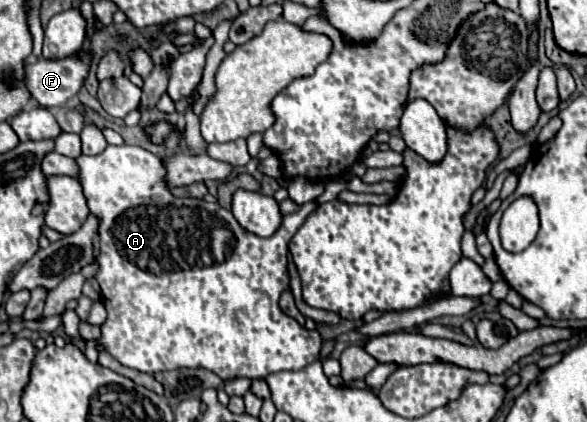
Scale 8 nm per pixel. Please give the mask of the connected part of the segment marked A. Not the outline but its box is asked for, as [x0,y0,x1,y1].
[76,145,320,381]

